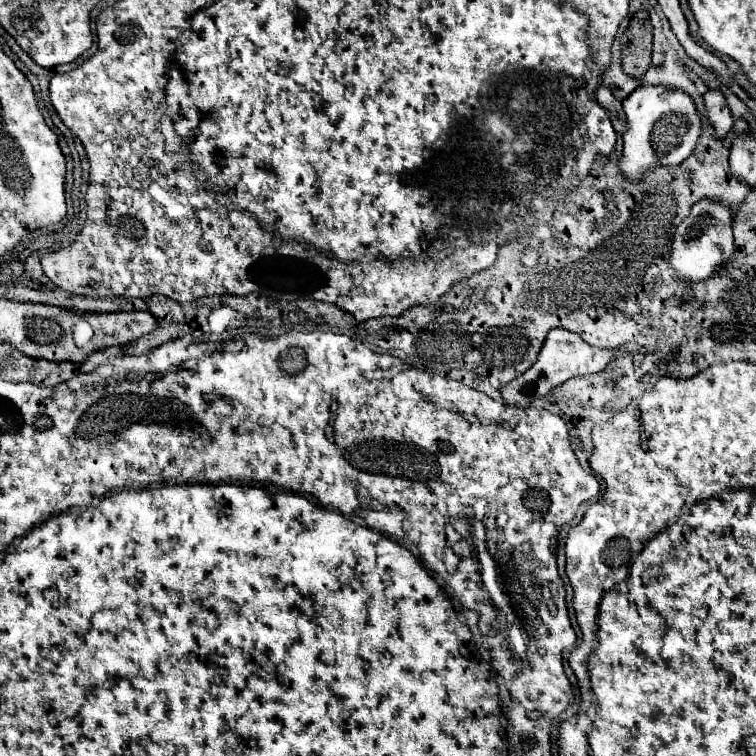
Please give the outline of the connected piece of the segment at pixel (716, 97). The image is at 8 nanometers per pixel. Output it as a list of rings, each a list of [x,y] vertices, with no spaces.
[[[709,90],[705,96],[705,118],[709,120],[709,124],[713,126],[715,130],[715,138],[725,138],[729,132],[731,132],[731,126],[733,126],[733,118],[729,114],[729,108],[727,108],[727,102],[725,102],[725,96],[721,92],[715,92],[715,90]]]

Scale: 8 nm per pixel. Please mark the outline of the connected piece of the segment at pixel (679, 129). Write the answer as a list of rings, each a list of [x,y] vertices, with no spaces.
[[[641,84],[629,98],[625,98],[623,110],[627,114],[627,130],[623,132],[619,172],[629,182],[645,180],[657,166],[679,166],[693,152],[701,130],[701,120],[693,100],[685,92]]]

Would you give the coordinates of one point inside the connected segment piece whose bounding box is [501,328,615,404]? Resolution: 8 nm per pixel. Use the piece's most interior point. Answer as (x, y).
(564, 355)

